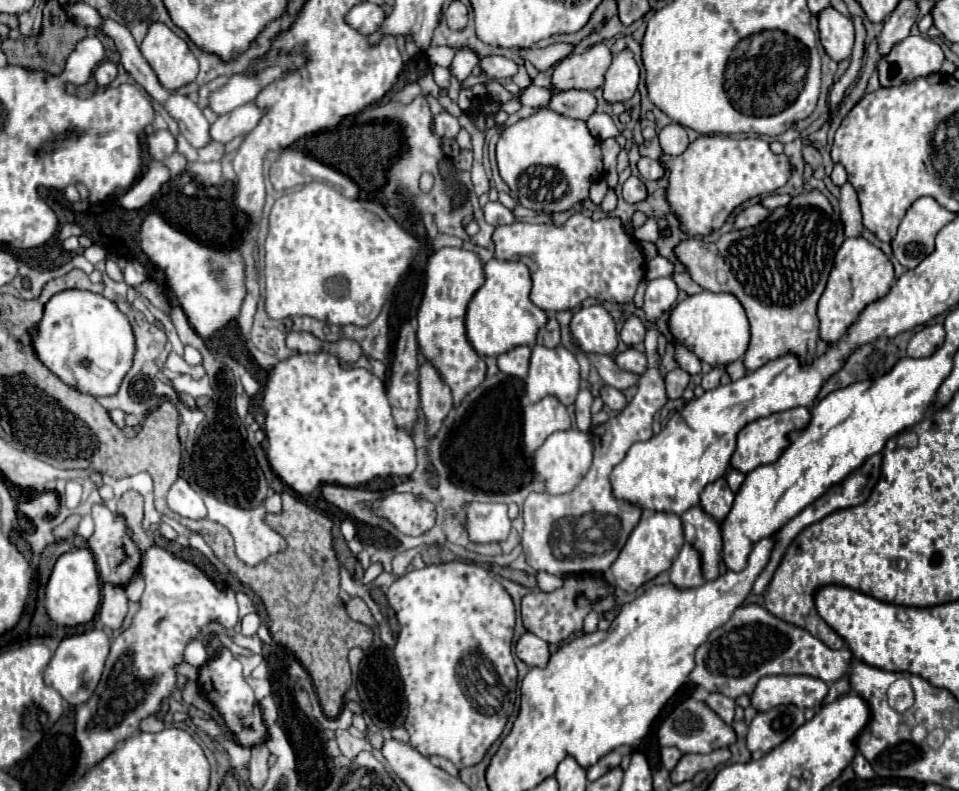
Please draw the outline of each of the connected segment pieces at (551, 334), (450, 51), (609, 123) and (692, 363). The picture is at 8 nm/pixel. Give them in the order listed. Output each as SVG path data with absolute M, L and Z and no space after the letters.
M549 313L549 319L547 323L539 329L537 333L537 343L539 345L545 345L545 347L557 347L559 345L559 323L555 319L553 313Z
M429 47L427 49L427 57L431 63L441 65L441 67L449 67L453 61L453 55L457 53L457 47Z
M593 113L591 117L589 117L589 121L587 121L587 127L589 127L589 131L595 135L595 137L601 137L601 141L603 139L609 139L609 137L617 137L617 135L621 135L621 131L615 127L615 123L613 123L613 119L609 117L609 115L605 115L605 113Z
M675 347L675 351L677 351L675 359L677 359L679 367L683 367L689 375L701 373L701 361L693 353L689 353L685 347Z

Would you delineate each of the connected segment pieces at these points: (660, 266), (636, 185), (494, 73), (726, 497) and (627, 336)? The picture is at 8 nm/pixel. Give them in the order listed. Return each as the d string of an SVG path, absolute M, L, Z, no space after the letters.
M657 255L657 257L653 257L653 259L647 263L645 269L647 269L645 277L667 277L667 275L671 275L673 265L671 265L665 257Z
M629 177L623 183L621 193L623 193L623 199L627 203L637 203L637 201L643 201L647 197L647 189L645 189L645 185L637 177Z
M479 55L479 67L489 75L489 79L513 77L517 73L517 63L501 55Z
M721 477L715 483L709 483L701 493L701 509L717 521L723 521L733 503L733 491L727 487L727 481Z
M629 315L627 321L623 323L621 327L621 339L627 343L627 345L637 345L645 339L645 325L643 321L637 317L637 315Z

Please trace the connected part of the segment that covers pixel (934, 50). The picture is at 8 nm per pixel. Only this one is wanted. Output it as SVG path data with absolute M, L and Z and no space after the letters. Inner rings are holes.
M909 35L879 59L879 83L881 87L897 87L917 77L927 77L941 71L943 61L943 49L935 41L923 35Z

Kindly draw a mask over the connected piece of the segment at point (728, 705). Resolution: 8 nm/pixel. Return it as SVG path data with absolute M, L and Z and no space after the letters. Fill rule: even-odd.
M711 693L707 697L707 707L713 709L727 725L733 723L733 709L735 709L735 701L731 697L725 697L721 693Z

